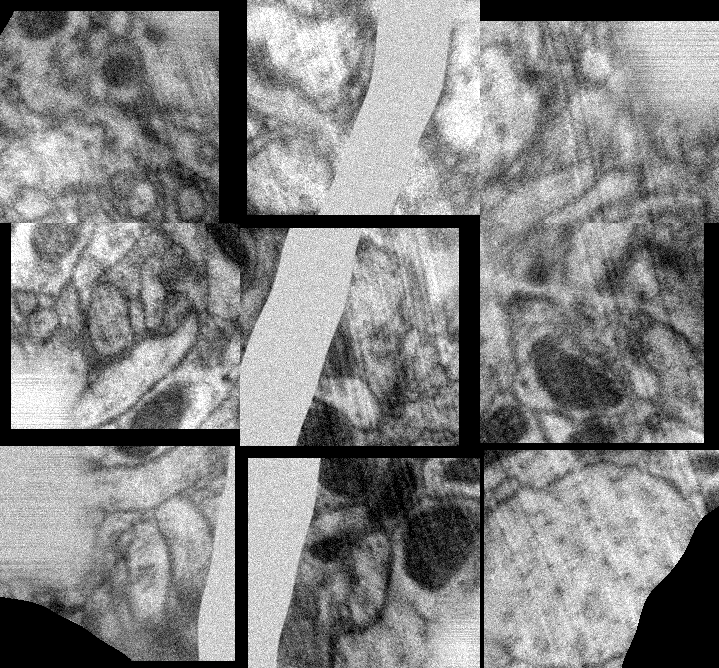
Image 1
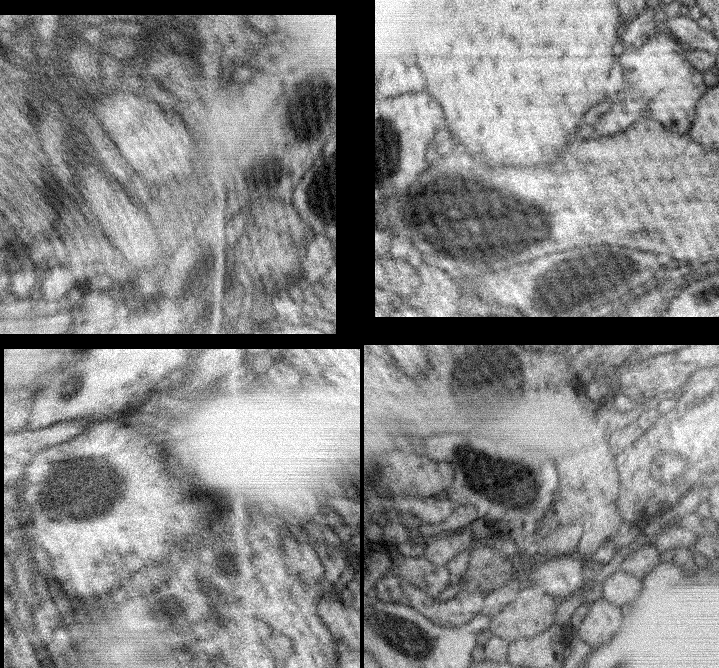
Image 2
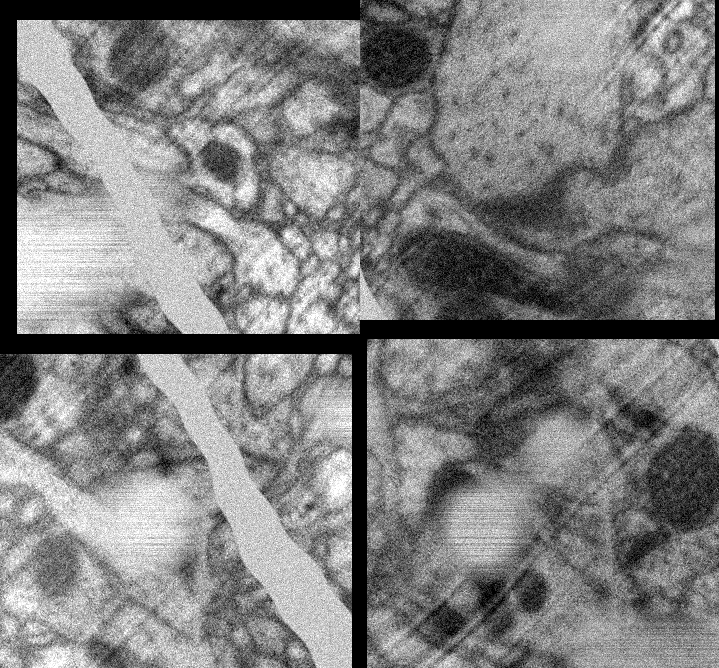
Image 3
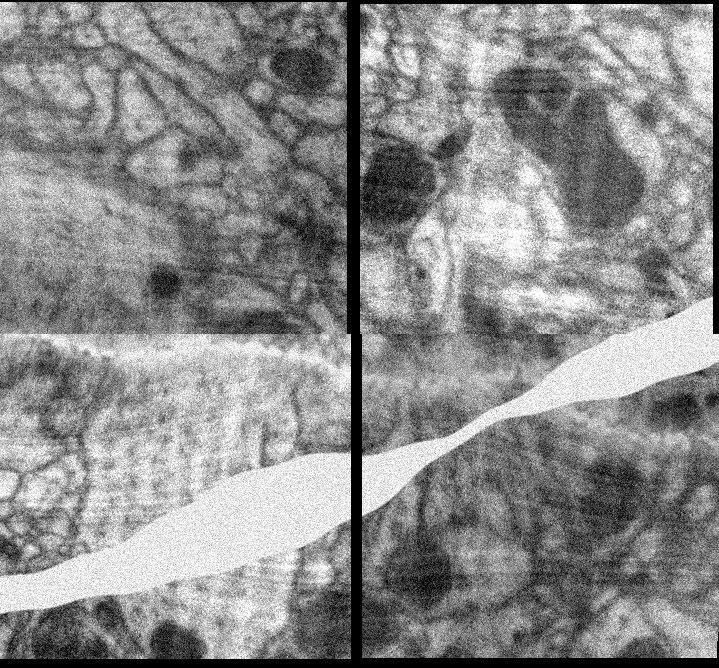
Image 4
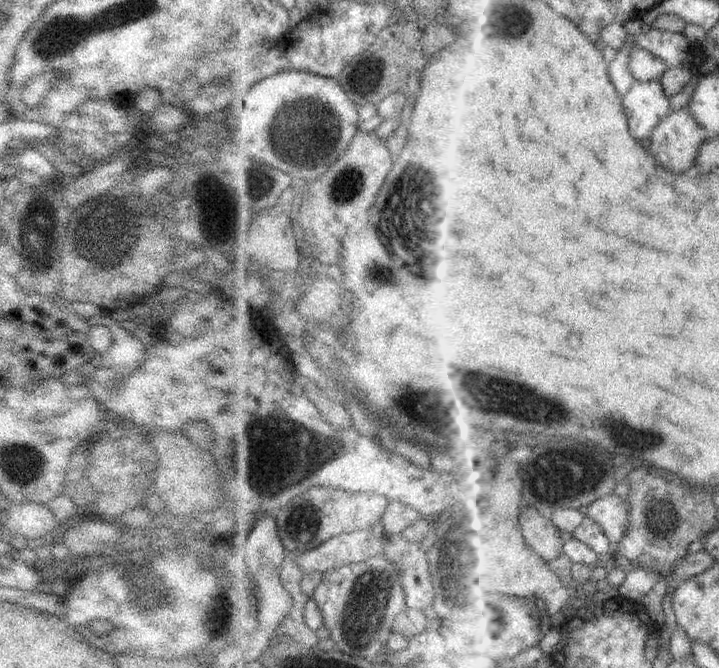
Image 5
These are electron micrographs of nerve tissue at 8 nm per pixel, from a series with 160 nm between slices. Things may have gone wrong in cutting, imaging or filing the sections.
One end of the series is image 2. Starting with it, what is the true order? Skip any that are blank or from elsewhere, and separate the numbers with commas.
2, 1, 3, 4, 5

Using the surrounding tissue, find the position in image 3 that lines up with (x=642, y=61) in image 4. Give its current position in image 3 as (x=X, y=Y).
(x=450, y=661)

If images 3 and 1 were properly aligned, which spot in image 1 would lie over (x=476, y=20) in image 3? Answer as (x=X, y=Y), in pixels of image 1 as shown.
(x=631, y=503)

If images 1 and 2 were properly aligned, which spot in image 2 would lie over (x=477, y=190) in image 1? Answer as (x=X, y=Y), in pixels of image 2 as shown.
(x=173, y=329)

